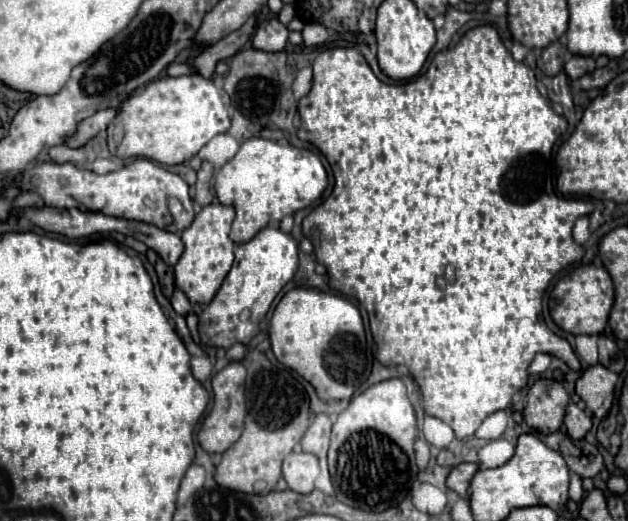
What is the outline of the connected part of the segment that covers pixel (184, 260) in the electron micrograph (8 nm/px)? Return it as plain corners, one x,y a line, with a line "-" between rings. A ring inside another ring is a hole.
206,205
192,225
182,233
184,253
174,267
176,287
186,293
190,303
206,305
218,293
224,277
228,275
234,261
234,241
228,237
230,225
234,221
234,209
226,205

